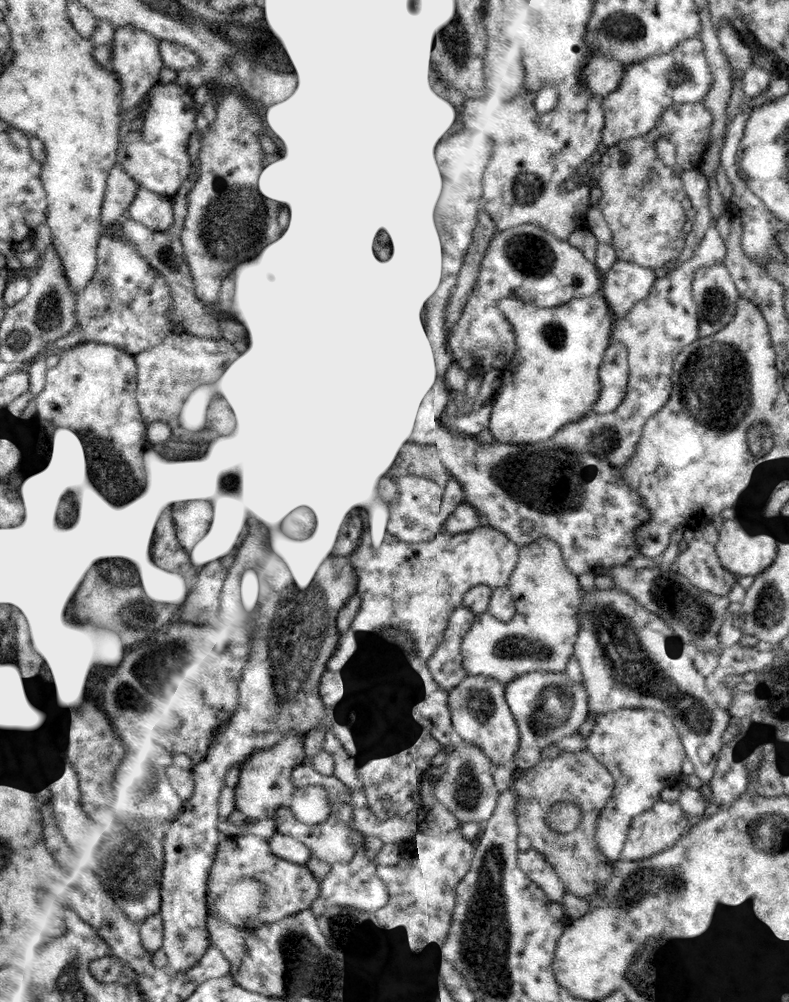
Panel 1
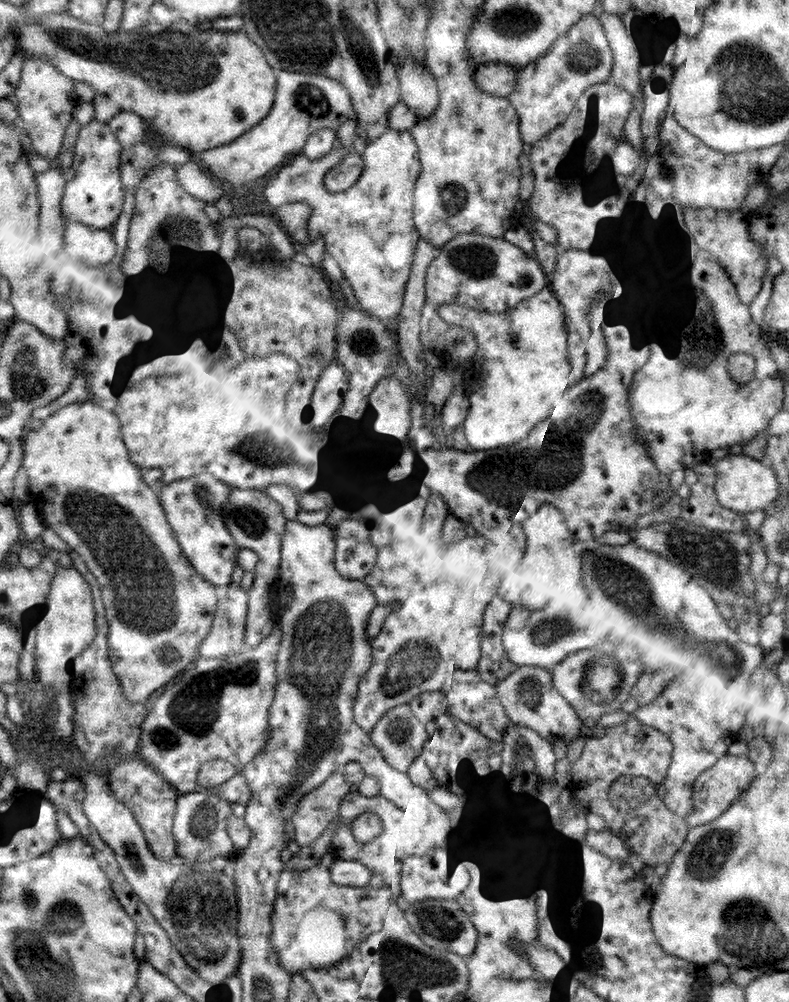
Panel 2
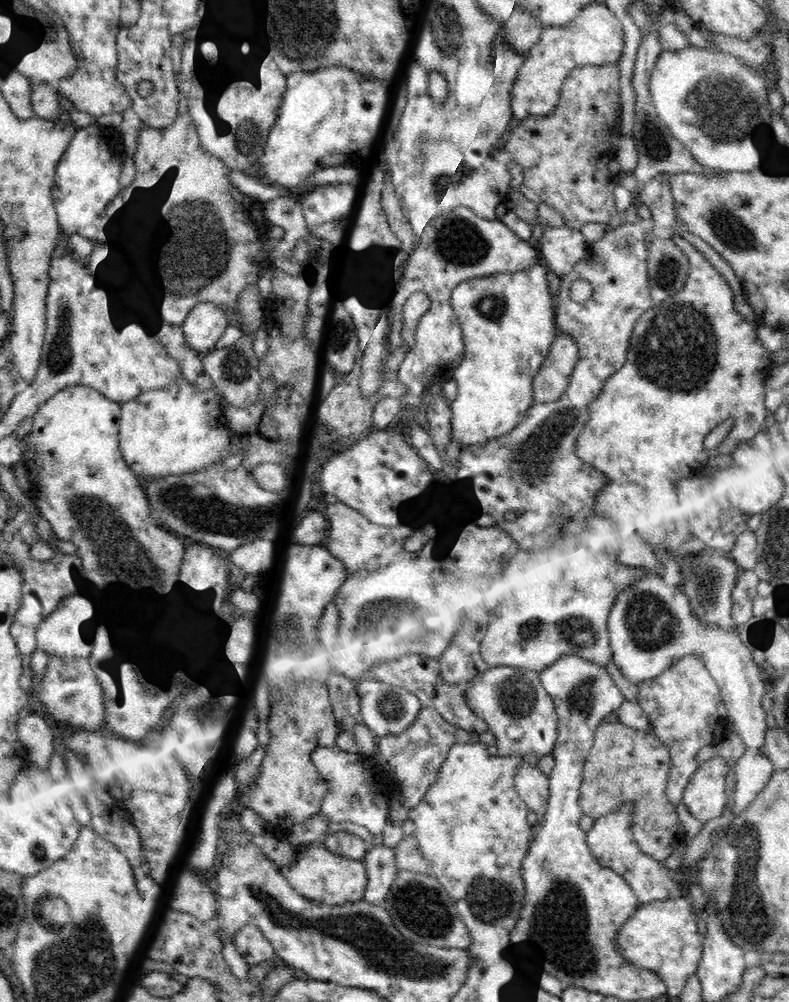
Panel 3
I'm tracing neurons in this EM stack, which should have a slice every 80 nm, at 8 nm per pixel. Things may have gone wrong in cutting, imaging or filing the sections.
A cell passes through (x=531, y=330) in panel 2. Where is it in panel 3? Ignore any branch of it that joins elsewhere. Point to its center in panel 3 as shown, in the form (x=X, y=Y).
(x=508, y=320)

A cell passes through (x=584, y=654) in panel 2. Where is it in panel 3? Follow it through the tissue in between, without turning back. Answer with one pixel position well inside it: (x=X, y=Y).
(x=573, y=906)

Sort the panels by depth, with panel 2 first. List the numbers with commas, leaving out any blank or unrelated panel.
2, 1, 3

